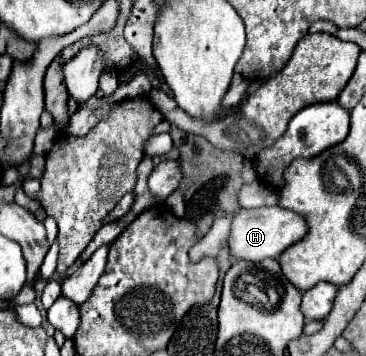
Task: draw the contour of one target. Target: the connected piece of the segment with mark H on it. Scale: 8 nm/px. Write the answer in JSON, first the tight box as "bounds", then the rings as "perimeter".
{"bounds":[230,207,308,261],"perimeter":[[[260,207],[260,209],[238,209],[232,217],[232,229],[230,229],[230,255],[234,259],[246,259],[246,261],[262,261],[266,257],[278,257],[286,247],[294,245],[298,239],[302,239],[308,233],[308,225],[304,217],[298,213],[286,211],[282,207]]]}

